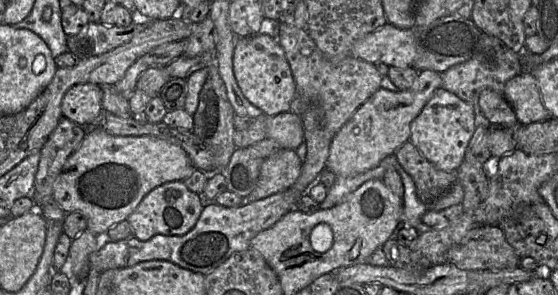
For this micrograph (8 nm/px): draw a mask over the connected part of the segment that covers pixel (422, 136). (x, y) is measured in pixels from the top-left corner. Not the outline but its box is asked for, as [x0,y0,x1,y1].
[409,87,477,172]

